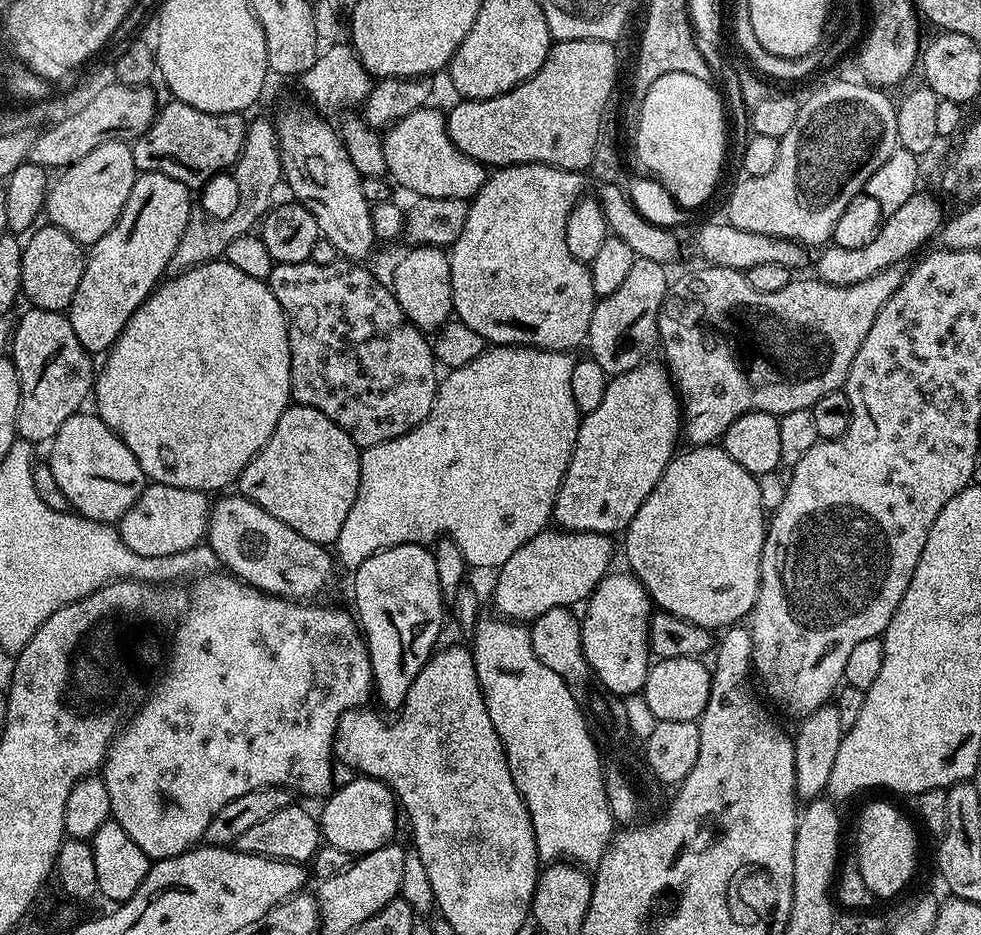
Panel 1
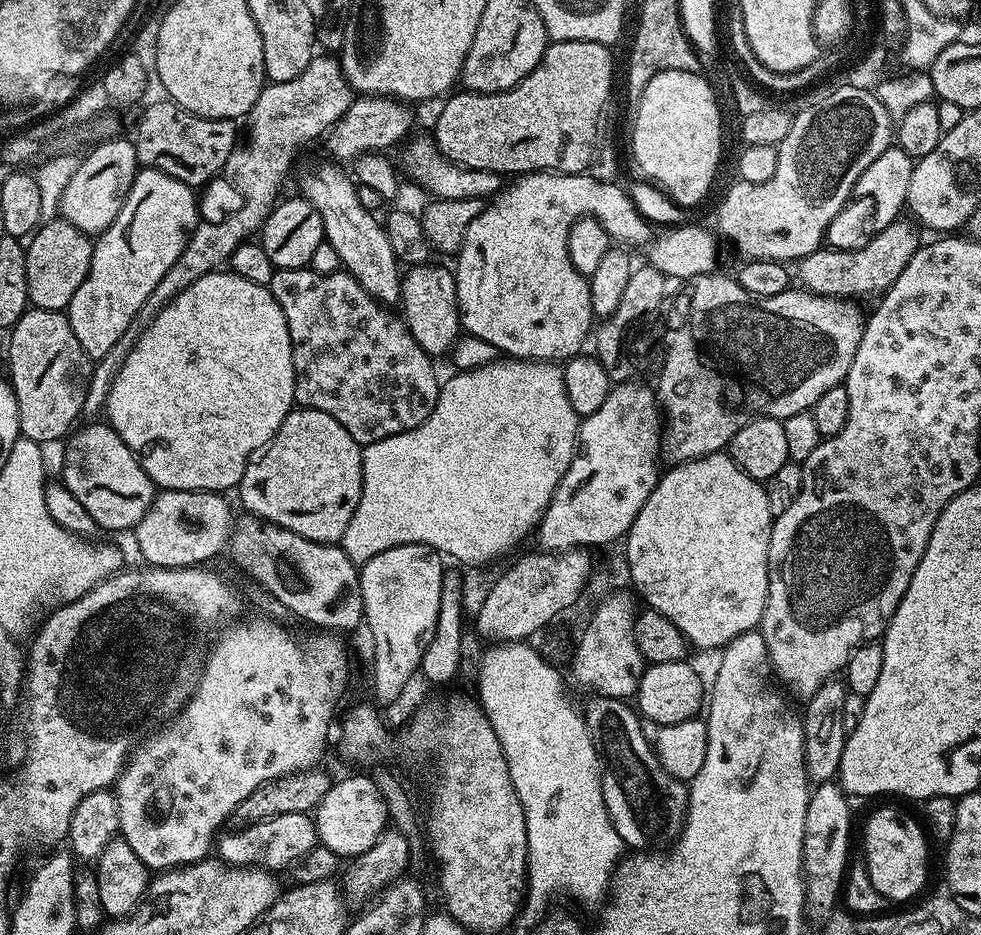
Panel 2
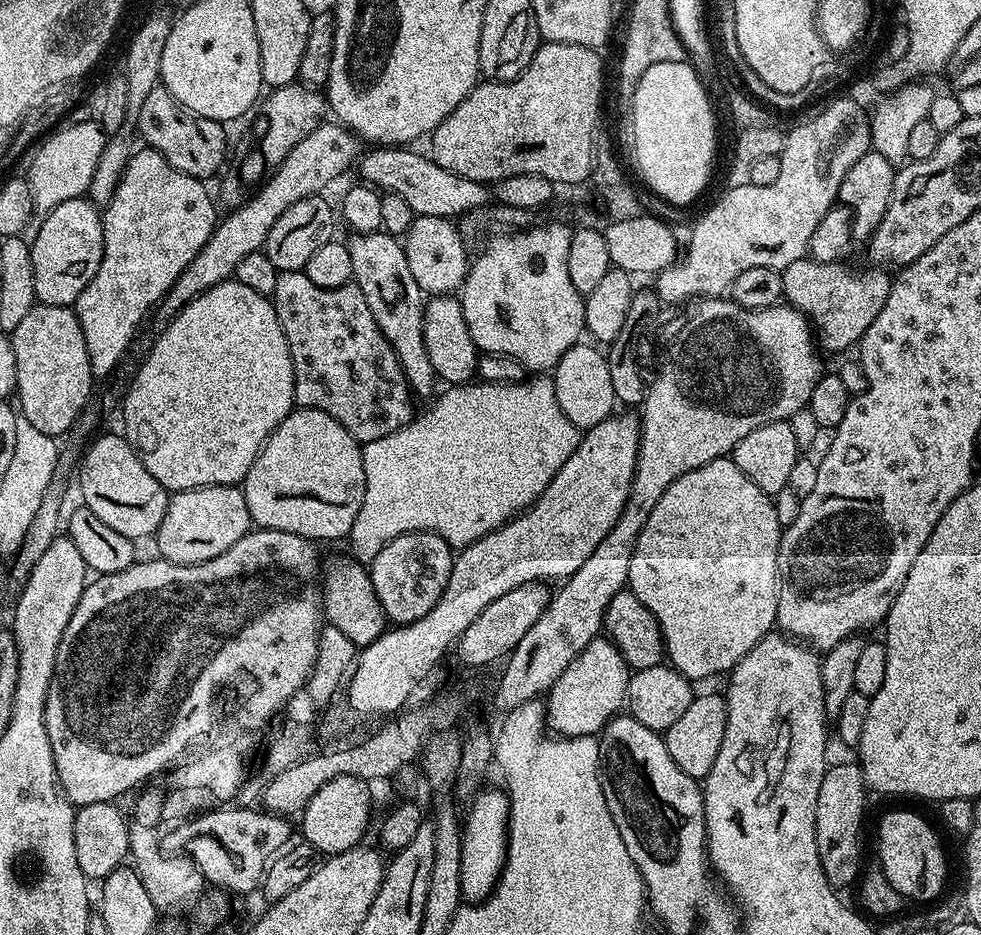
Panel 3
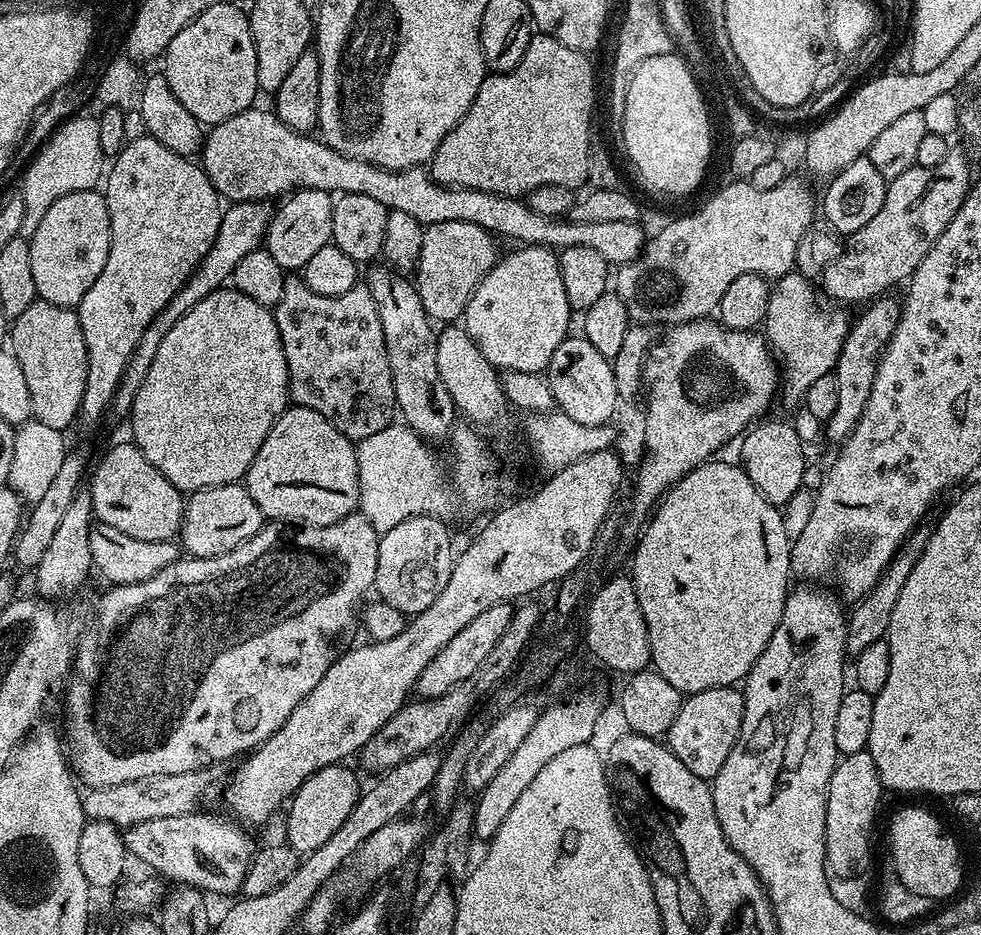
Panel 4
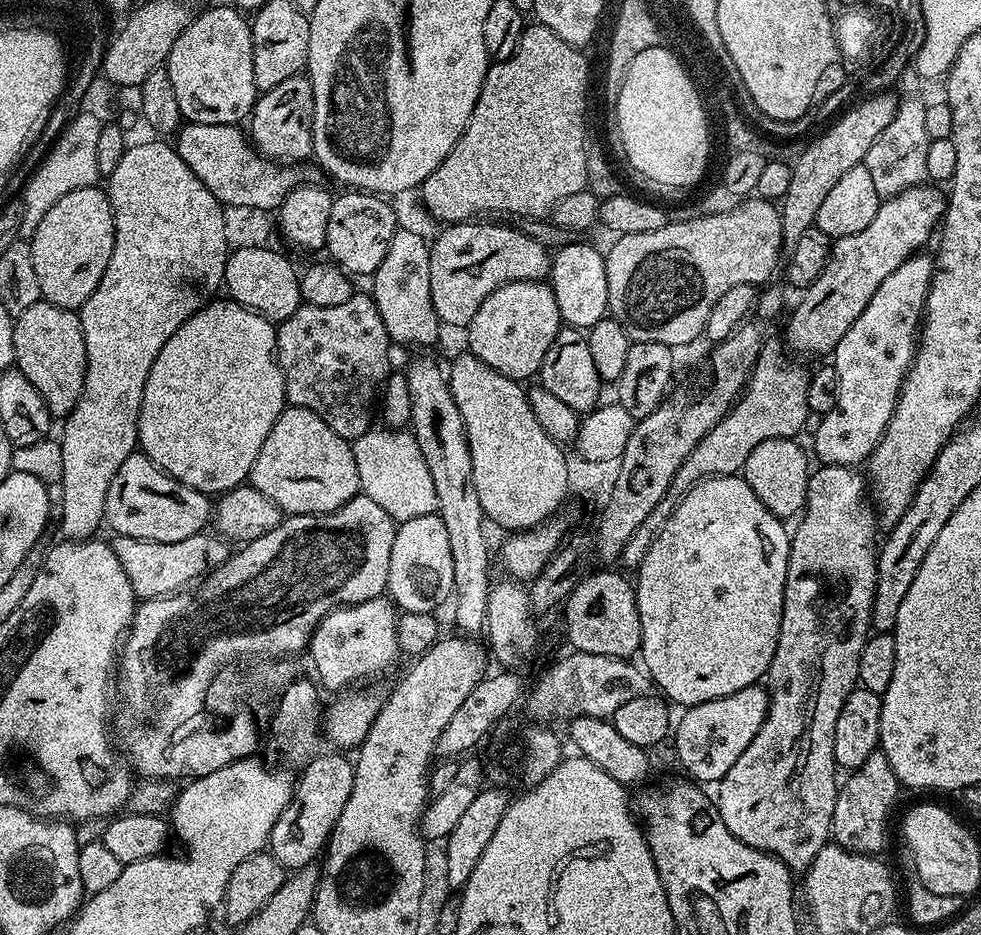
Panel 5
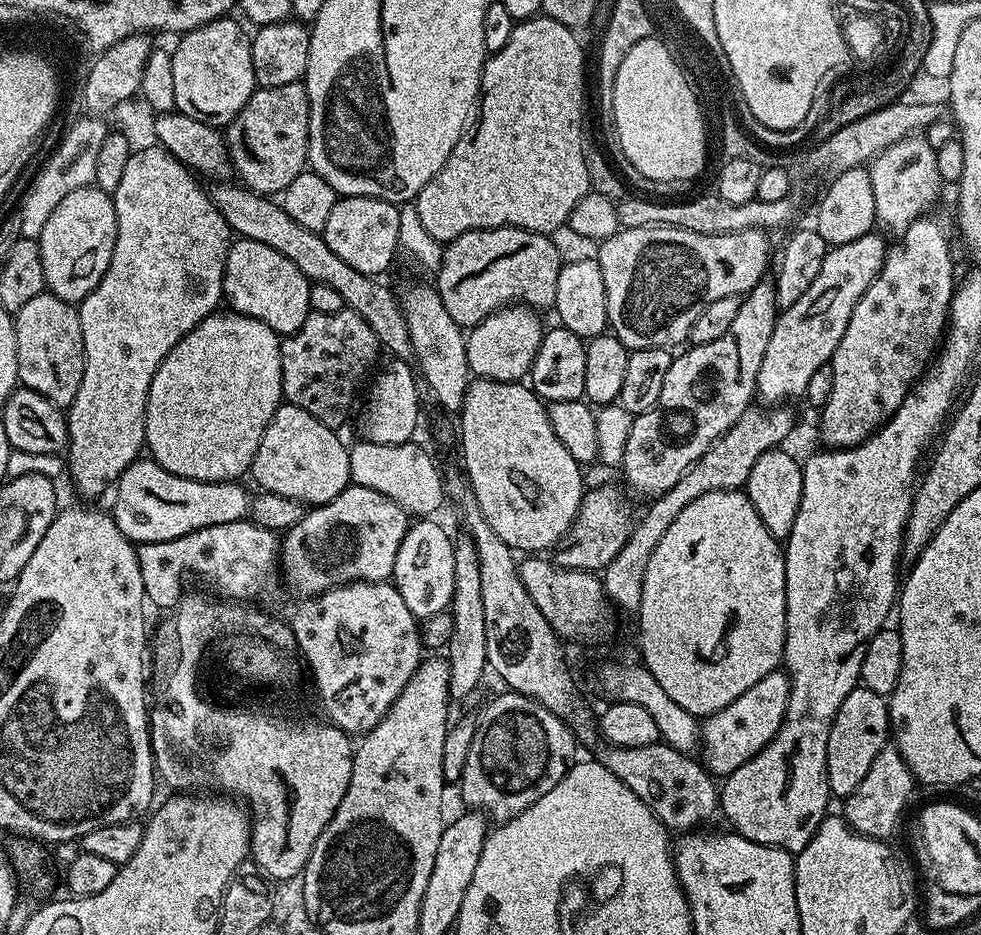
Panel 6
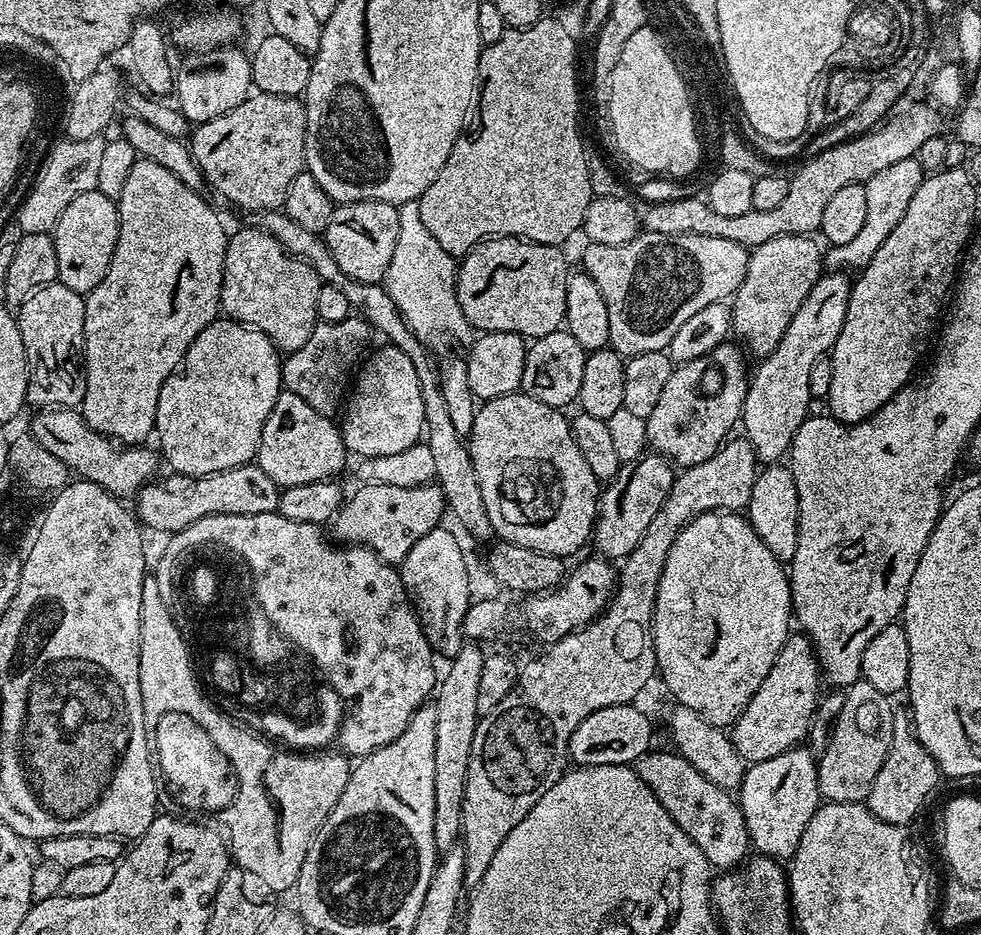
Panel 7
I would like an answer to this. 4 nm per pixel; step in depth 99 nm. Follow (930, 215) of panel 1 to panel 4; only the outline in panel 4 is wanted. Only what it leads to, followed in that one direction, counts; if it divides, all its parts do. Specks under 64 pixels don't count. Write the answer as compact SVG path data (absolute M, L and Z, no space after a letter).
M795 270L779 277L772 284L770 303L766 306L766 318L762 325L763 335L766 337L768 347L774 353L777 361L782 365L782 400L788 404L799 405L804 399L806 390L816 379L823 376L833 375L838 358L842 354L842 346L848 337L850 327L850 316L848 320L847 311L837 310L827 303L819 304L816 301L816 292L811 288L809 277Z

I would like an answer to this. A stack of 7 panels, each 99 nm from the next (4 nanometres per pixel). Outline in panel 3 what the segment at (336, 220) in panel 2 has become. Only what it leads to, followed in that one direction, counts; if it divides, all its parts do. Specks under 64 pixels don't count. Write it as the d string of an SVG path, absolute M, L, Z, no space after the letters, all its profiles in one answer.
M383 230L353 236L356 237L347 241L352 280L362 290L362 298L366 298L366 306L370 306L374 322L378 322L378 330L382 330L386 342L390 342L413 397L431 397L437 391L438 377L434 366L430 366L430 354L426 354L426 342L422 338L426 296L418 282L414 282L414 274L410 274L403 243Z

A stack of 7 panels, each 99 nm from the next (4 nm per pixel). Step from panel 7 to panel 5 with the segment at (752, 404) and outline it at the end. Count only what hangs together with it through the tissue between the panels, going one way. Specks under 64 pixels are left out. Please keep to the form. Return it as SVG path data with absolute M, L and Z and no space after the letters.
M928 182L902 190L897 196L881 199L878 214L874 214L870 226L858 230L858 234L839 237L832 245L832 255L822 274L803 289L801 296L804 297L797 302L788 320L787 347L808 356L820 356L823 352L835 350L842 334L854 326L854 318L858 318L858 314L866 310L866 302L874 298L874 290L878 290L878 286L882 286L902 262L917 255L931 236L933 239L943 221L945 207L945 193Z

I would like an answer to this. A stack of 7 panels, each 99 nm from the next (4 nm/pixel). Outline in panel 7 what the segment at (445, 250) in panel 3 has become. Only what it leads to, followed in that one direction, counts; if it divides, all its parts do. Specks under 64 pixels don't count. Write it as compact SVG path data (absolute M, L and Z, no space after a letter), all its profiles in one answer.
M494 236L475 244L456 269L456 297L469 329L480 334L513 332L525 338L561 331L570 267L560 252L555 244L536 244L519 236Z

